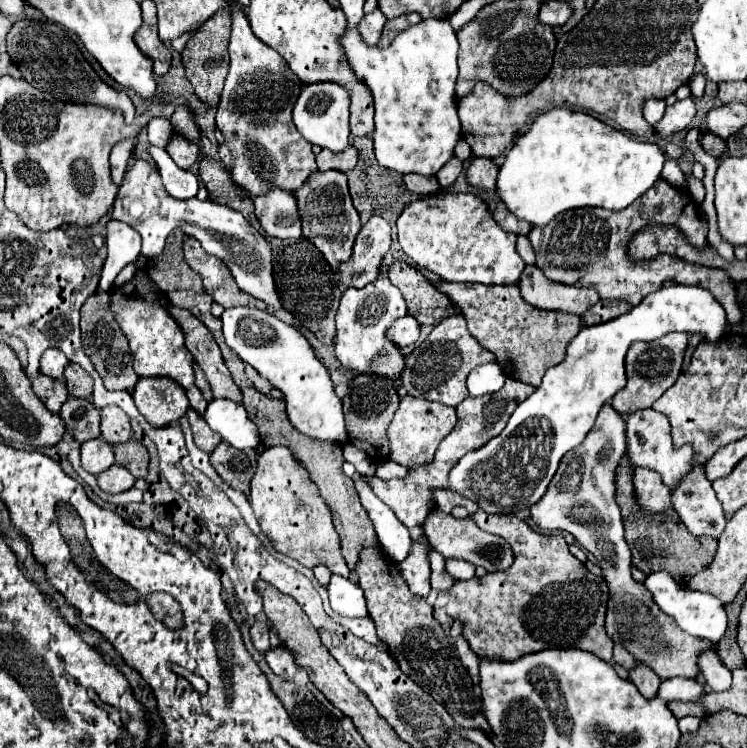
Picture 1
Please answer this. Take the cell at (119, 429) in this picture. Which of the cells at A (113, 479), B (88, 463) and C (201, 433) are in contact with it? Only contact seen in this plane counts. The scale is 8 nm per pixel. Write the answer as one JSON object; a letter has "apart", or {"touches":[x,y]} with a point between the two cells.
{"A":"apart","B":{"touches":[107,441]},"C":"apart"}

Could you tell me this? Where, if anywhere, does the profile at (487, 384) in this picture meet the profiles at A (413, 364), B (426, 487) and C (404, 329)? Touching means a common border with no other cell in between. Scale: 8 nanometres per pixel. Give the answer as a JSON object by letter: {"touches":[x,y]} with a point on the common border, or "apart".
{"A":{"touches":[471,371]},"B":{"touches":[491,393]},"C":"apart"}

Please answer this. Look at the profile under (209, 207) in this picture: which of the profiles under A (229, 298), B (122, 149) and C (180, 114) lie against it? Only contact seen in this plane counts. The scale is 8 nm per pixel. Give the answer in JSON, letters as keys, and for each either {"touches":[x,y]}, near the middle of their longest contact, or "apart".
{"A":{"touches":[227,268]},"B":{"touches":[126,170]},"C":"apart"}

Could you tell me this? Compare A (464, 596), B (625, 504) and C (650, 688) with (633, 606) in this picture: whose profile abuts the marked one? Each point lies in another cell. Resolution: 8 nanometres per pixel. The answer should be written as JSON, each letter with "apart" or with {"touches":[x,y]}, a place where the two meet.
{"A":{"touches":[605,609]},"B":{"touches":[621,513]},"C":{"touches":[651,670]}}

